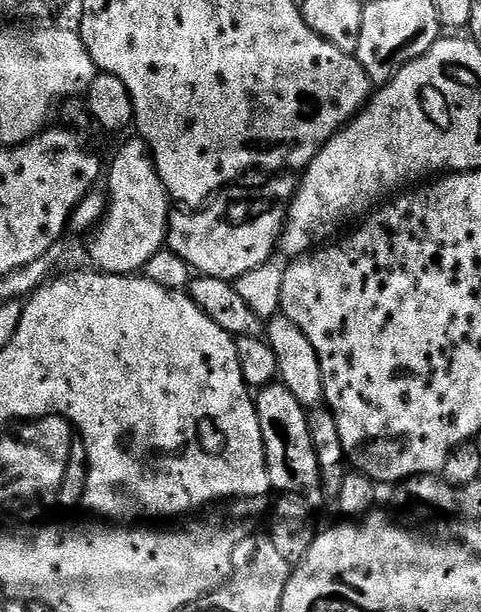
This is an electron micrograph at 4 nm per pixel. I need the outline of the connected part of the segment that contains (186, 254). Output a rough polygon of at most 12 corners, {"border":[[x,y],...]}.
{"border":[[297,182],[234,203],[231,230],[210,205],[172,209],[166,249],[196,275],[234,283],[272,261]]}

